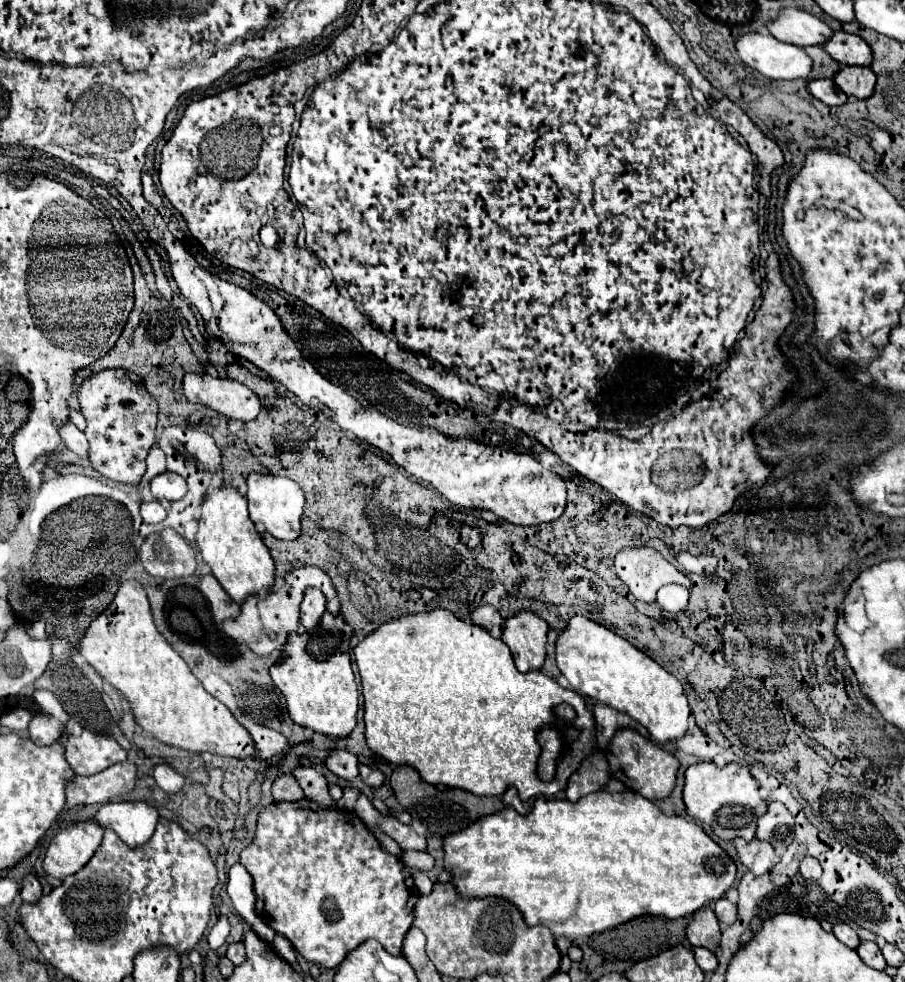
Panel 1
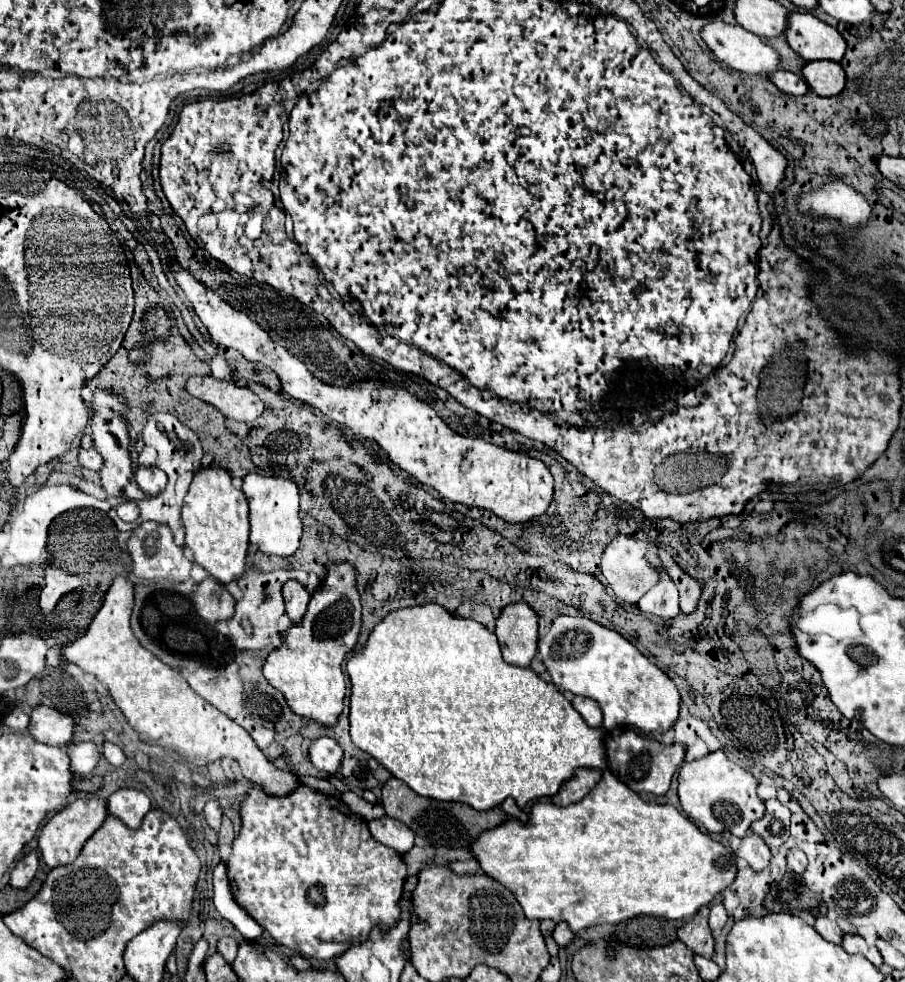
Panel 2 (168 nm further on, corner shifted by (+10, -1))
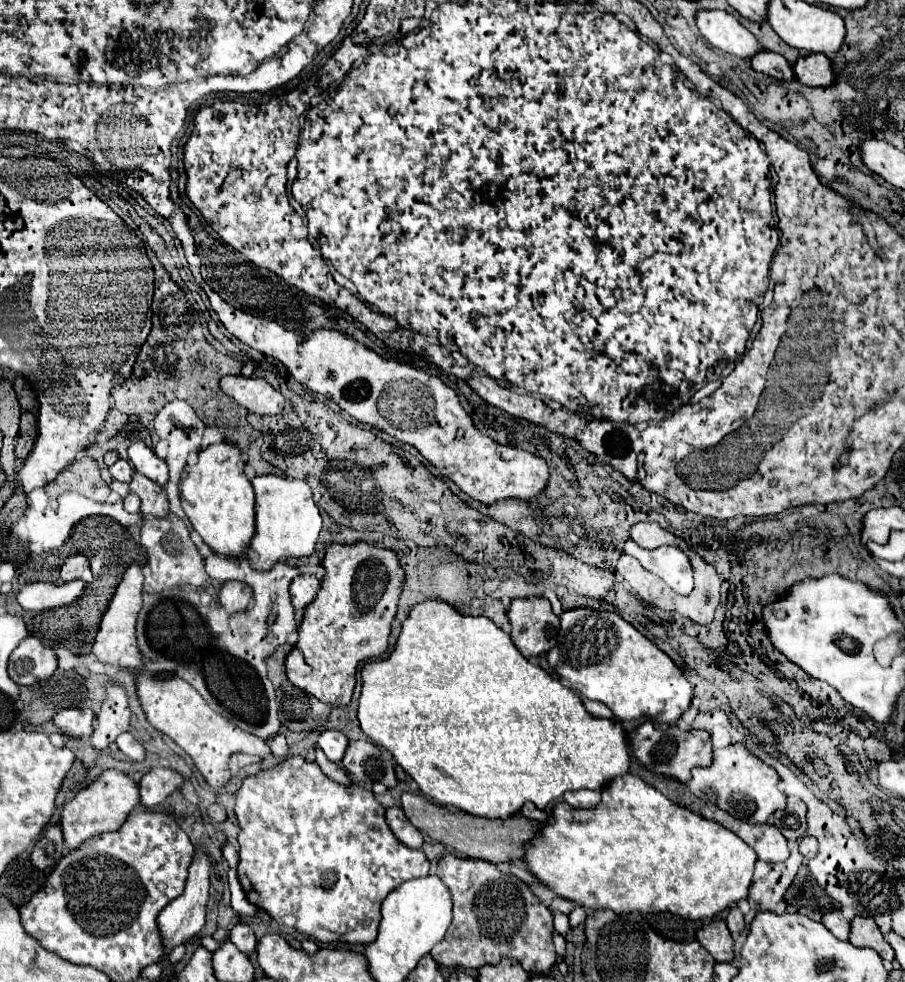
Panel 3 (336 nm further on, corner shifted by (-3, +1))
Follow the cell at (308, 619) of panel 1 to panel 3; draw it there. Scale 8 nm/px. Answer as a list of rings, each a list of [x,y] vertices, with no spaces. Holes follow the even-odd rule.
[[[300,575],[294,577],[290,583],[290,599],[296,609],[304,609],[310,601],[314,601],[314,595],[318,593],[320,579],[314,575]]]

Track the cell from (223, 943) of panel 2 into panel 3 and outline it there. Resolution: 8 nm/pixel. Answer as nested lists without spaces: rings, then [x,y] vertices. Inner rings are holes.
[[[238,923],[232,927],[230,931],[230,941],[244,953],[244,955],[252,955],[256,951],[256,937],[254,931],[246,925],[246,923]]]

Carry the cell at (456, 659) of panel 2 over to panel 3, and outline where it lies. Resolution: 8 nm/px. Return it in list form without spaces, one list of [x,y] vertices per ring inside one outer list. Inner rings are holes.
[[[442,601],[418,603],[402,625],[402,633],[398,637],[394,653],[390,653],[388,659],[370,661],[364,665],[362,693],[358,703],[358,721],[366,737],[372,739],[372,743],[388,749],[394,755],[396,763],[418,783],[422,793],[426,793],[436,803],[454,805],[470,815],[478,815],[486,819],[508,819],[510,815],[518,813],[526,801],[532,801],[538,809],[544,809],[550,801],[562,797],[566,791],[578,791],[578,789],[602,791],[614,777],[626,775],[630,765],[624,729],[616,719],[592,717],[572,689],[564,687],[558,679],[552,679],[538,665],[528,663],[512,643],[510,635],[504,633],[500,627],[496,627],[490,619],[460,615],[458,611],[454,611],[454,607]]]

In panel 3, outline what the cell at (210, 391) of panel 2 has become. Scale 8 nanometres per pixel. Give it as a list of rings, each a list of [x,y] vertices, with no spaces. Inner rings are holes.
[[[230,375],[220,379],[220,387],[226,395],[234,397],[242,407],[256,415],[278,415],[284,409],[284,397],[264,379]]]

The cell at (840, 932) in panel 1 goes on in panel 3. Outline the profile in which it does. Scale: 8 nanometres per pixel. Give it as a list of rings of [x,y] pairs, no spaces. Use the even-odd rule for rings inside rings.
[[[828,911],[822,917],[824,927],[838,939],[848,939],[850,933],[850,923],[844,919],[844,915],[840,911]]]

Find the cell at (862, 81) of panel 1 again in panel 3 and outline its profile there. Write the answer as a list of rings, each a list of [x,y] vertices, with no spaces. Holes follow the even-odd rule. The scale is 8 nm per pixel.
[[[810,53],[806,57],[798,57],[794,63],[796,81],[808,87],[828,87],[834,83],[832,63],[822,53]]]

